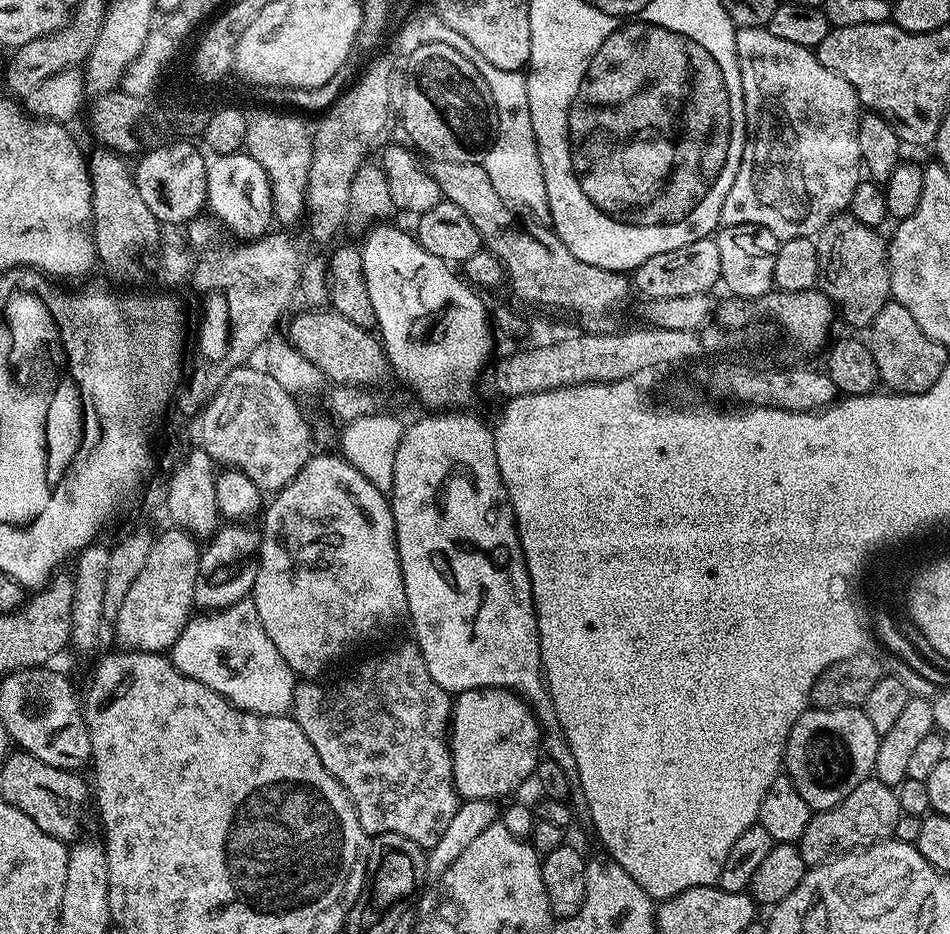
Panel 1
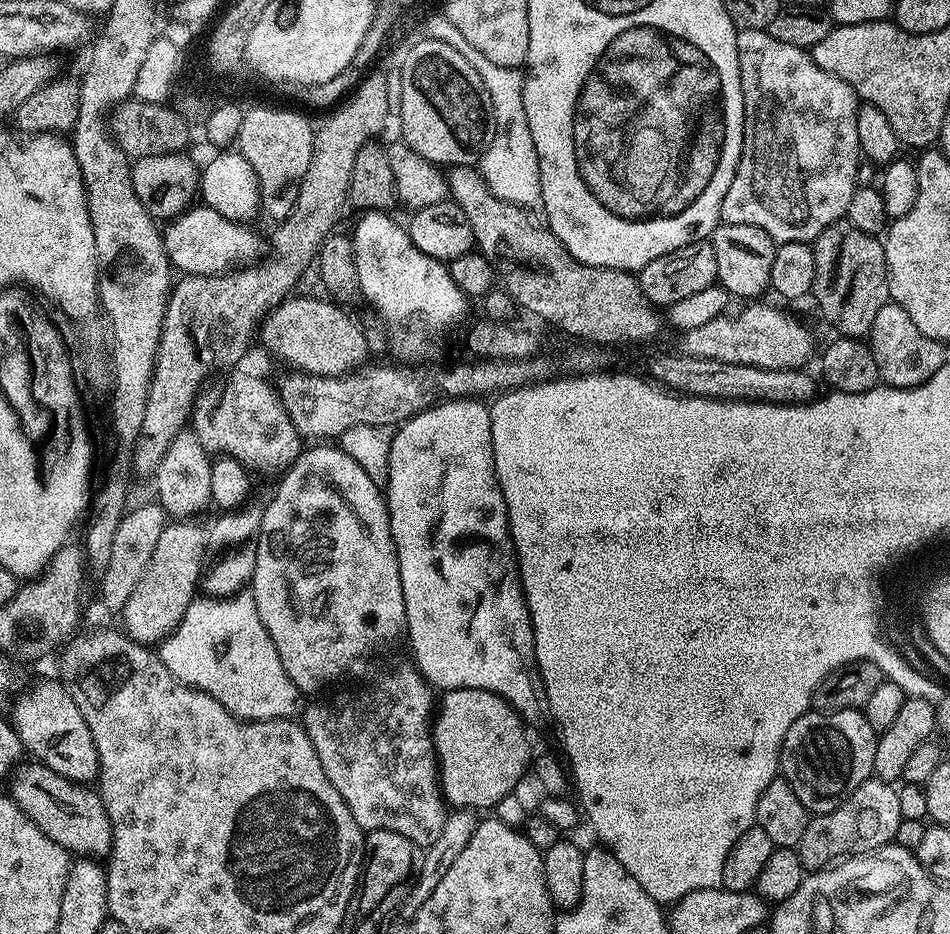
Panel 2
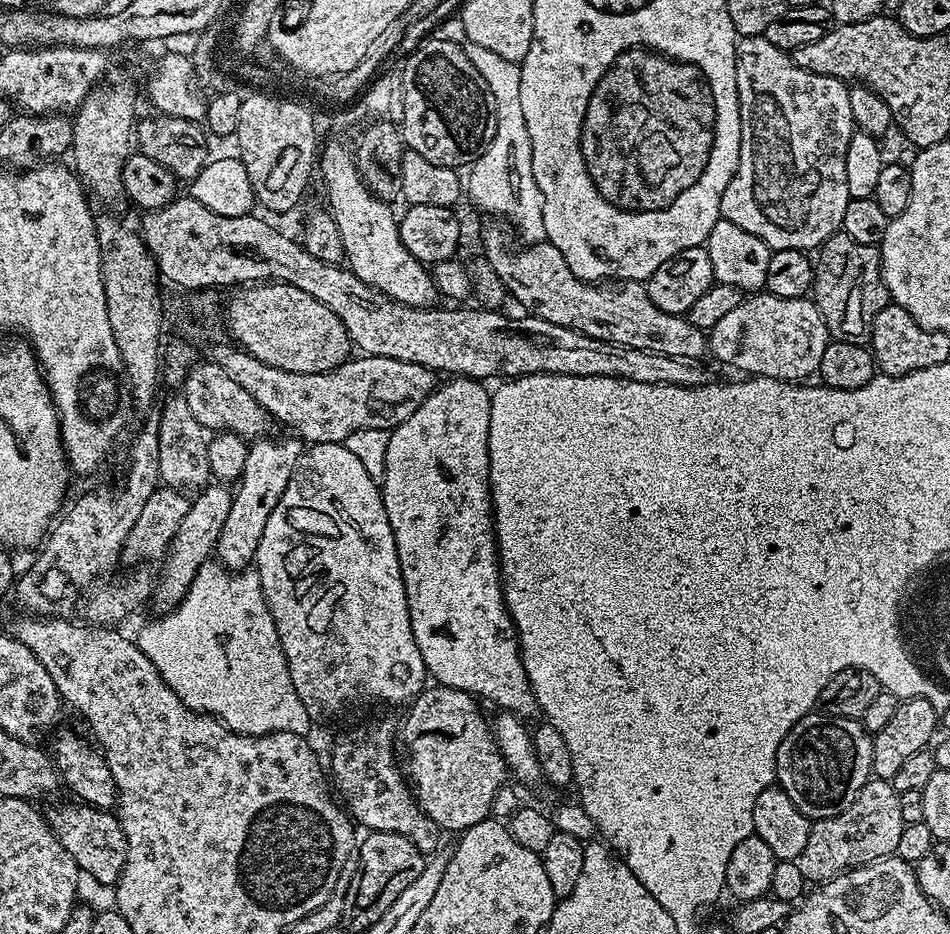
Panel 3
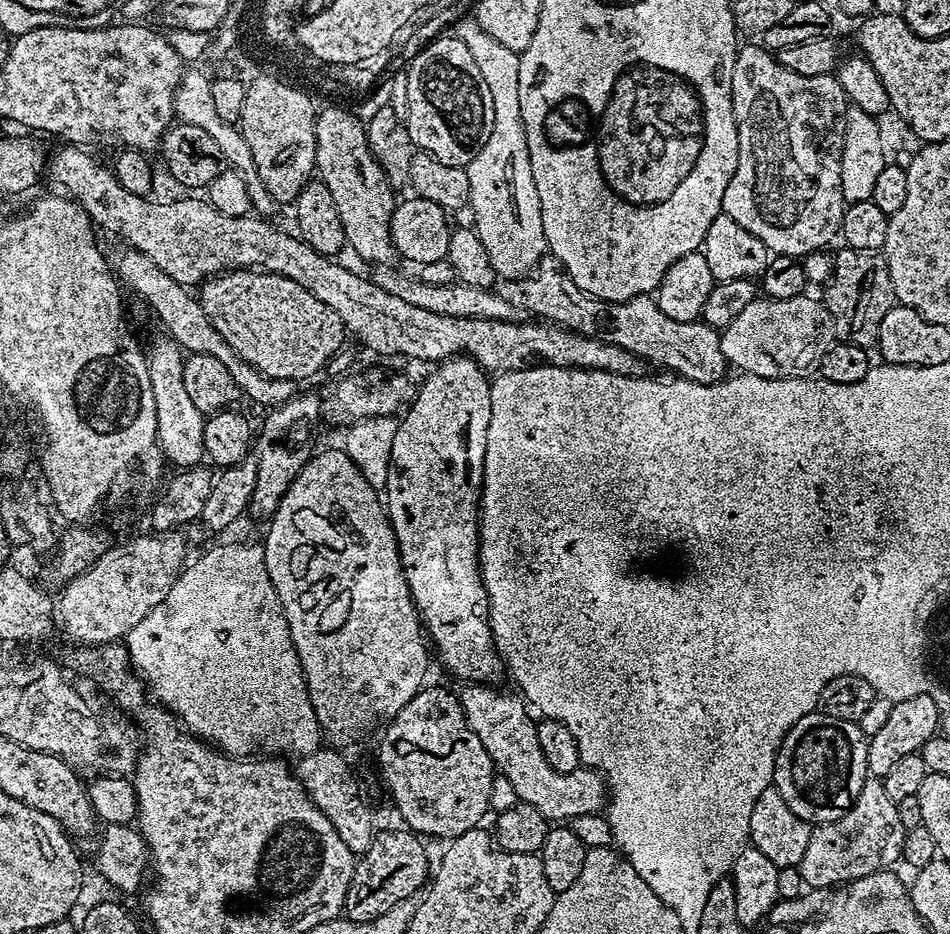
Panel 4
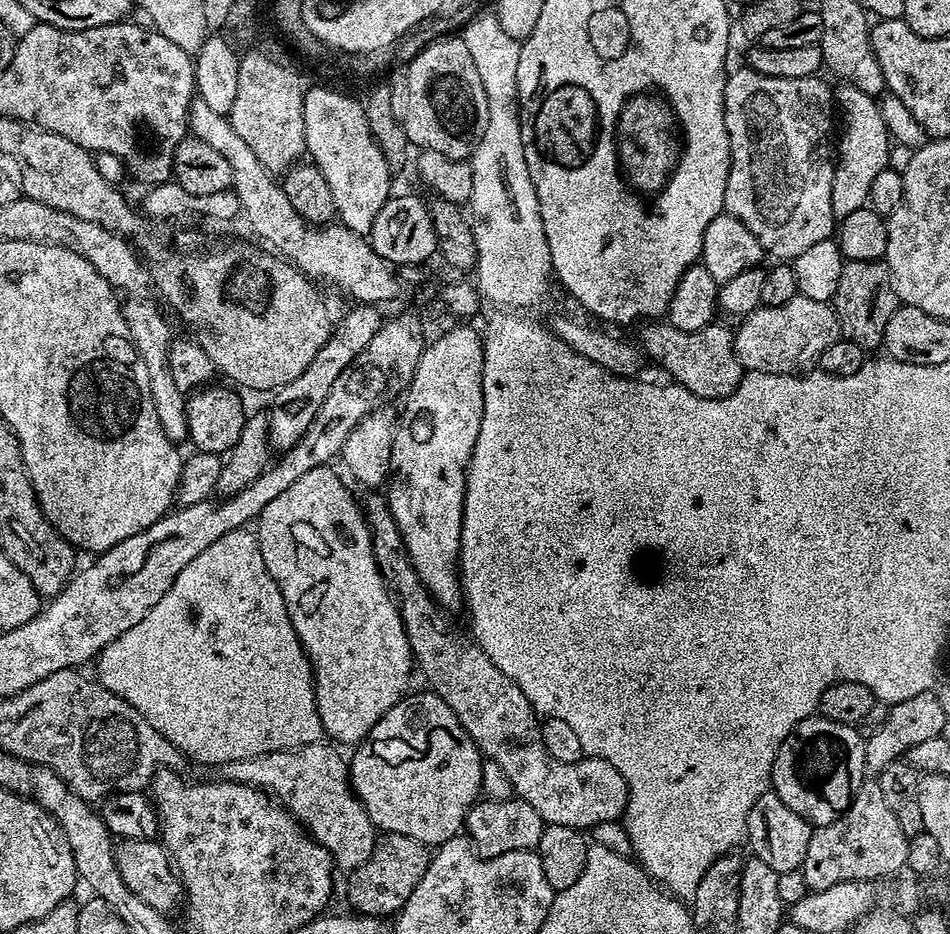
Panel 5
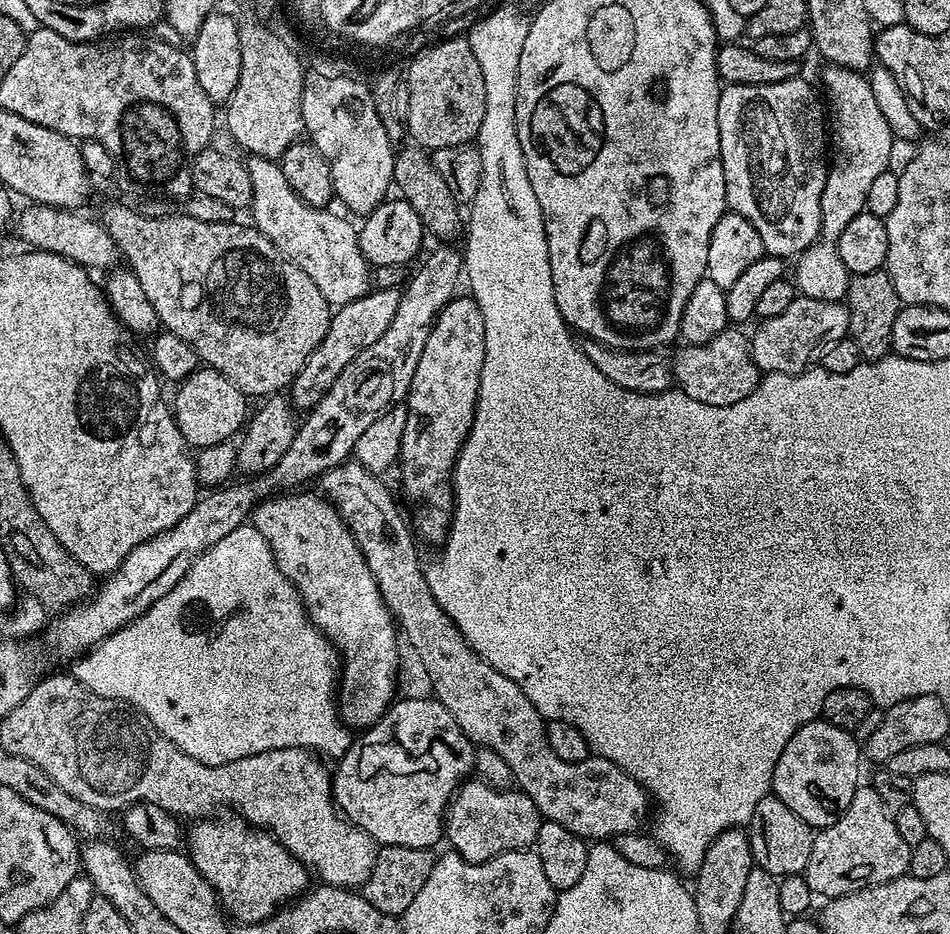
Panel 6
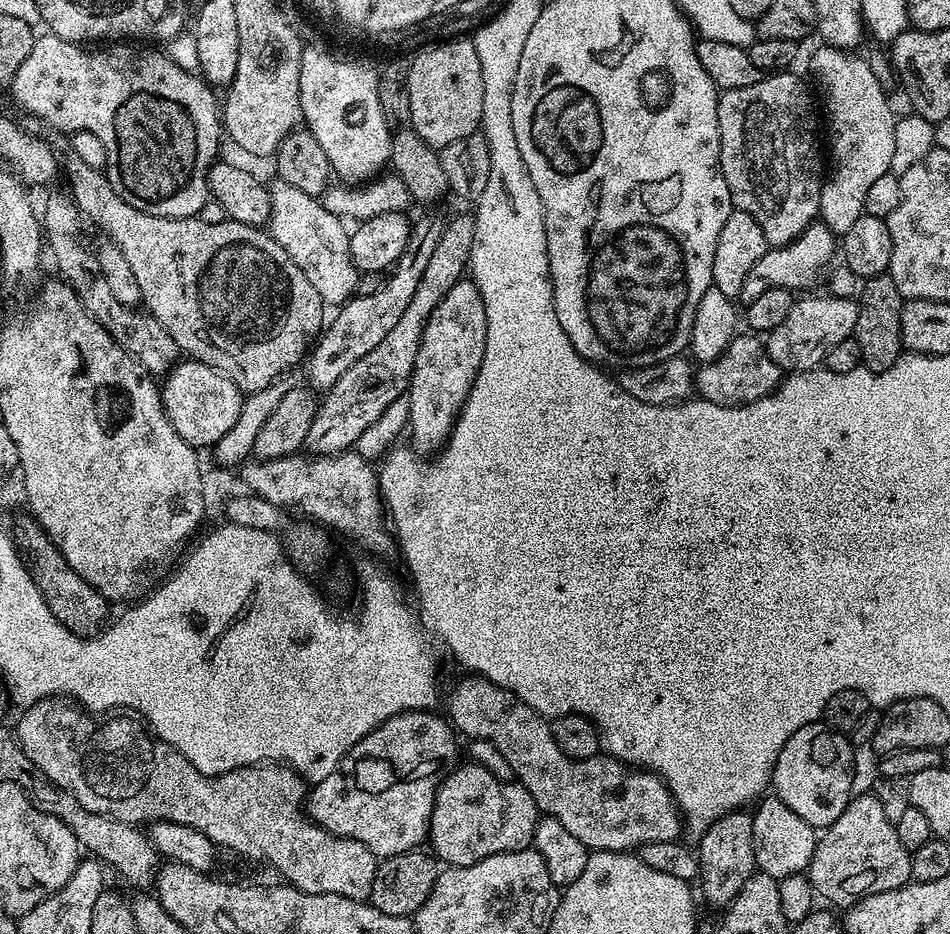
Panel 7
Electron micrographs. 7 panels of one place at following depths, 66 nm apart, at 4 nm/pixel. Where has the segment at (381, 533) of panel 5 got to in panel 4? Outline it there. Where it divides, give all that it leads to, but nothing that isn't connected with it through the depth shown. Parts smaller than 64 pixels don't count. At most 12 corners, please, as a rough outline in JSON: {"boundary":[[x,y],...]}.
{"boundary":[[468,682],[458,695],[470,730],[519,803],[549,822],[594,814],[604,777],[559,772],[515,691]]}

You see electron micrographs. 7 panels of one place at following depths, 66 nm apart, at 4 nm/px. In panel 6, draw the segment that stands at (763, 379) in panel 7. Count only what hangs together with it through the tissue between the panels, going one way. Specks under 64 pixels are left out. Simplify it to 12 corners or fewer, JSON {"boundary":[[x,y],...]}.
{"boundary":[[729,326],[674,359],[679,391],[734,406],[762,375],[752,345]]}

